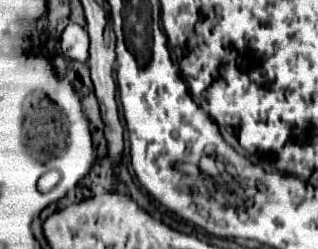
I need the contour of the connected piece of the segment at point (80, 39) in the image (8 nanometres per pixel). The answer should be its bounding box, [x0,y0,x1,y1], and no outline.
[60,24,90,62]

